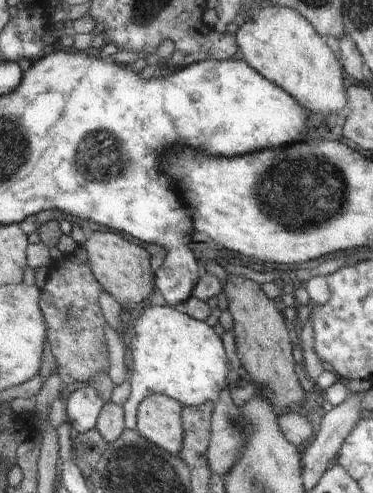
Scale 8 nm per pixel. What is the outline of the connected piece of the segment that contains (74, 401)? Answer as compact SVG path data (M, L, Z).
M86 384L85 387L68 393L65 398L67 410L72 420L72 426L79 433L89 432L98 428L103 401L99 392L92 386Z

